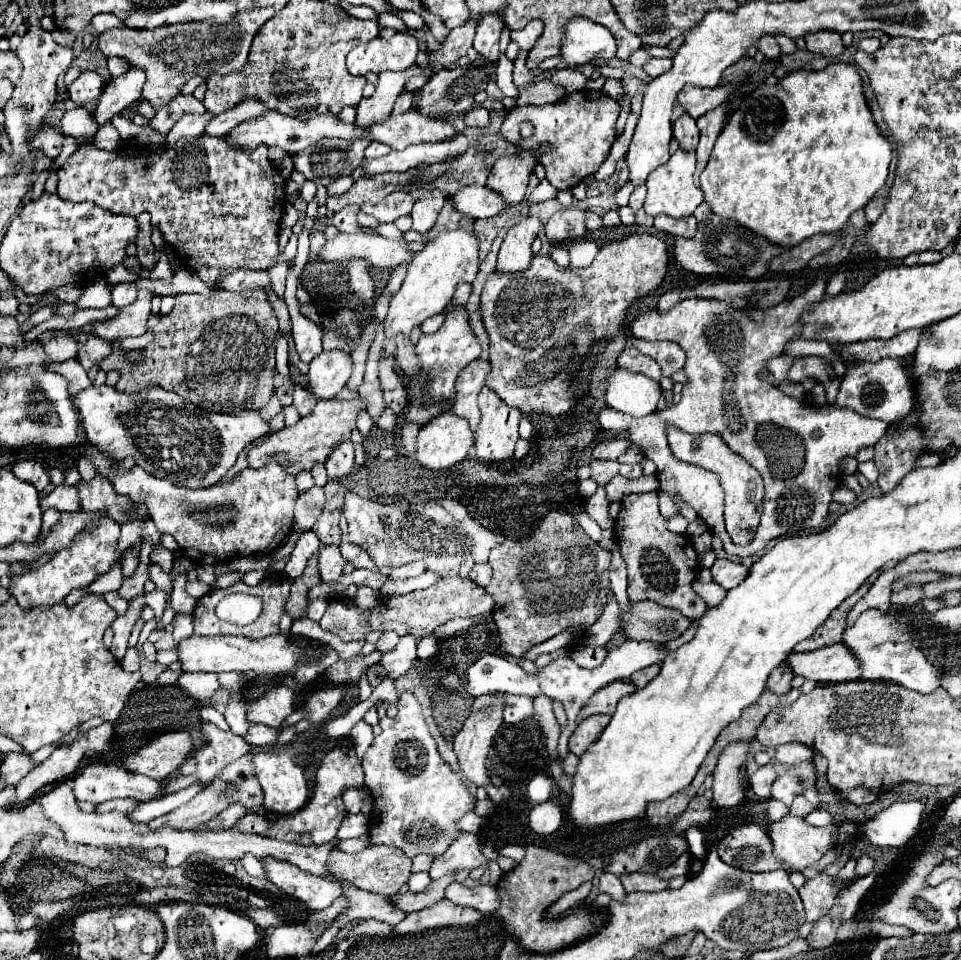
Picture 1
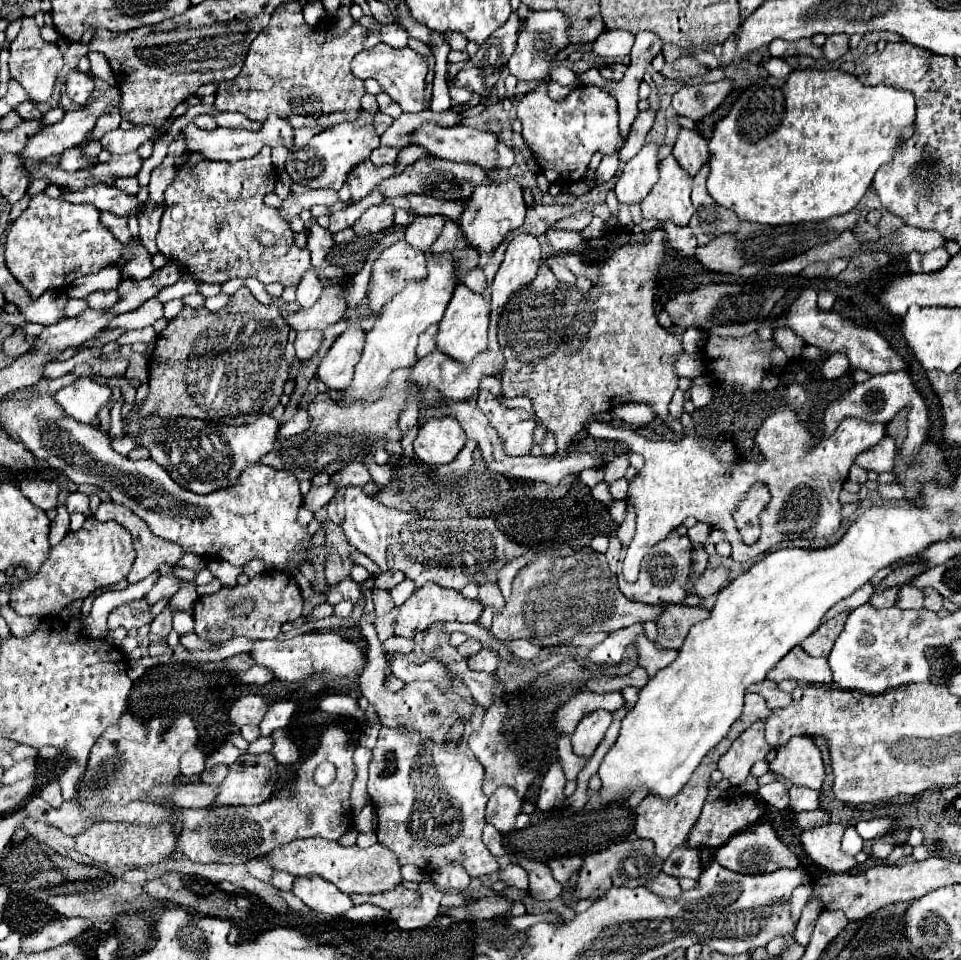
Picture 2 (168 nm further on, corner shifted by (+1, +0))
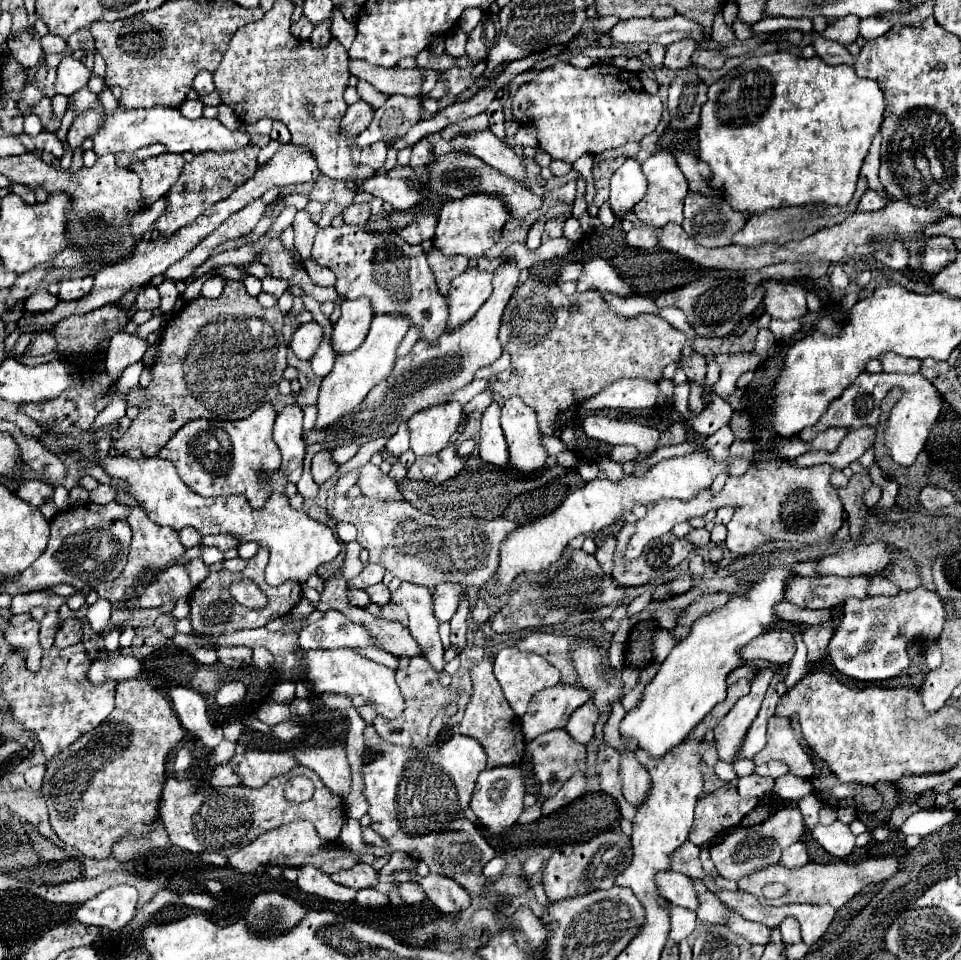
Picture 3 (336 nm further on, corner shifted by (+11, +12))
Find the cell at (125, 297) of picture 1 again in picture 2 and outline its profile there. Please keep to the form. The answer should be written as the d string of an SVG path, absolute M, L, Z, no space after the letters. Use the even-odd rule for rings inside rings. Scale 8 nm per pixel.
M108 290L108 292L92 292L88 294L86 298L86 304L88 308L94 308L94 310L104 310L104 308L110 308L118 302L118 292L116 290Z

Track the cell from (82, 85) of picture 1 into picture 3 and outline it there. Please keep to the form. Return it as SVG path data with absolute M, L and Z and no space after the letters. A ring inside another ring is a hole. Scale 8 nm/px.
M66 54L62 58L62 62L58 64L58 76L56 76L56 92L70 96L72 92L80 90L82 86L86 86L86 82L90 80L92 72L76 58L72 58L70 54Z

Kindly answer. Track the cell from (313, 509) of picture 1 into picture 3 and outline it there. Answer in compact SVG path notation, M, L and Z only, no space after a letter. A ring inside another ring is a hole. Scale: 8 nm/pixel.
M352 442L352 444L348 444L348 446L340 446L340 448L336 448L336 450L332 452L332 462L334 462L336 466L346 464L346 462L358 452L358 448L360 448L358 442Z

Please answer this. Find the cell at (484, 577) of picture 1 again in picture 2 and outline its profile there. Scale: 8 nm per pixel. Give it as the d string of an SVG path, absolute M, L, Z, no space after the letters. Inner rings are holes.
M488 582L488 584L482 584L480 586L480 594L478 594L478 600L484 604L484 606L492 606L494 612L500 612L502 606L506 604L504 602L504 596L500 594L500 588L496 582Z

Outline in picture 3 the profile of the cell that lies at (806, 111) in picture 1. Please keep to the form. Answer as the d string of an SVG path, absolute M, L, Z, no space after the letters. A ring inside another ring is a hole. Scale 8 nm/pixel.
M774 52L760 58L748 58L740 66L732 68L726 76L722 76L718 82L714 82L708 88L708 102L702 106L702 118L698 124L698 156L710 166L712 176L710 184L714 192L720 192L722 198L738 212L744 214L762 214L770 208L782 208L782 206L802 206L808 202L824 202L824 204L848 204L852 200L852 194L856 190L858 172L860 166L870 150L870 144L874 136L880 132L880 124L884 118L884 94L876 80L860 78L852 66L838 64L830 66L818 56L814 58L800 58L788 52Z

